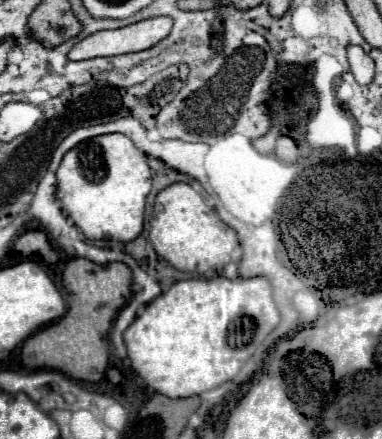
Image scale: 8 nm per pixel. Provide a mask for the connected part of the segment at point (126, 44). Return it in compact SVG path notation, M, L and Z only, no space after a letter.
M158 16L118 30L94 32L68 52L68 60L90 60L98 56L120 56L128 52L148 50L170 34L172 24L172 18Z

